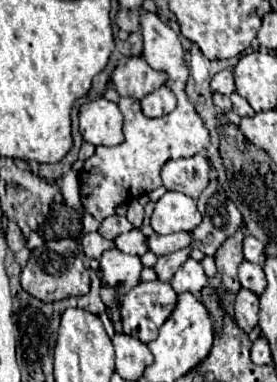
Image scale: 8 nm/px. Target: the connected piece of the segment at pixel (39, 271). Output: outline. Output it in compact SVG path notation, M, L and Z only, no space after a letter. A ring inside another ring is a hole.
M55 239L45 241L41 247L33 249L27 265L21 269L21 287L41 301L59 301L65 297L79 297L89 293L89 271L79 257L75 241Z

